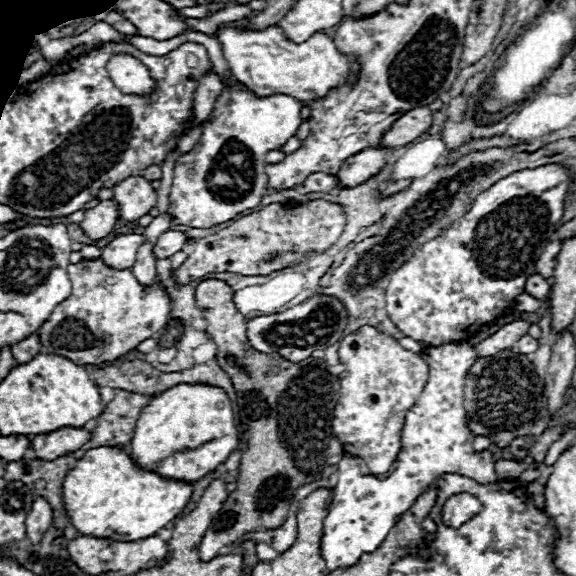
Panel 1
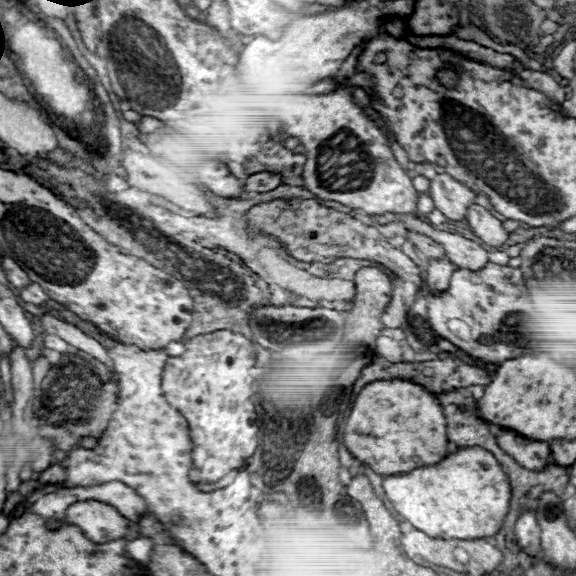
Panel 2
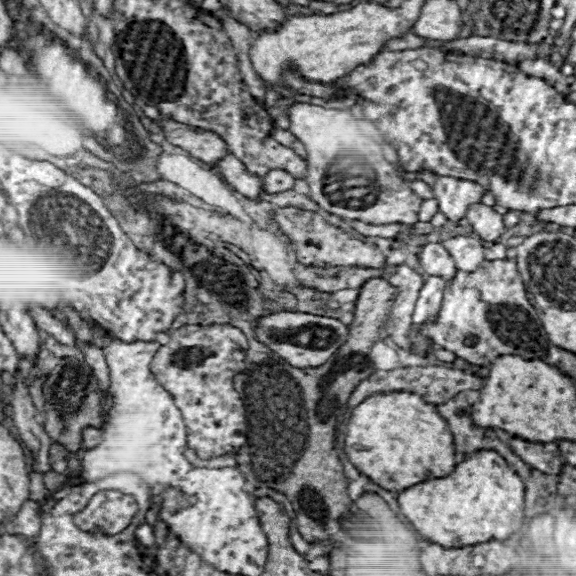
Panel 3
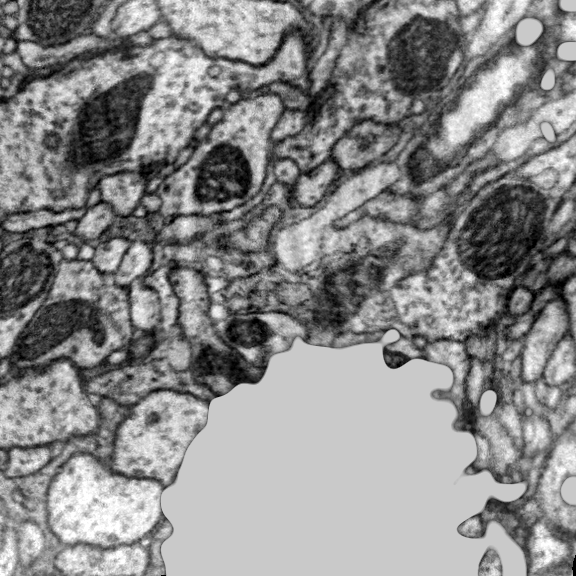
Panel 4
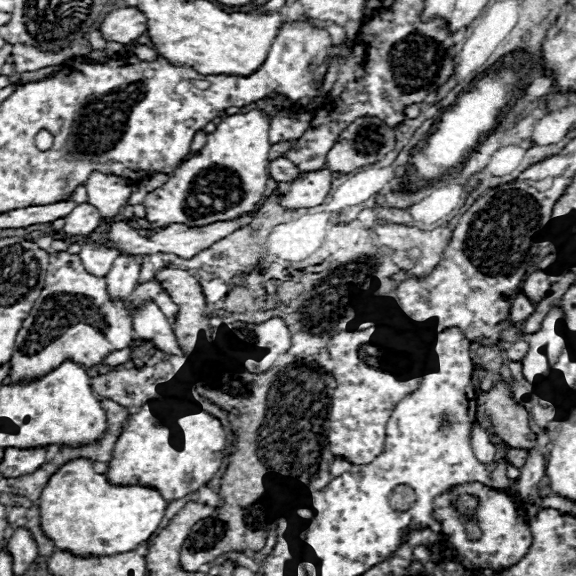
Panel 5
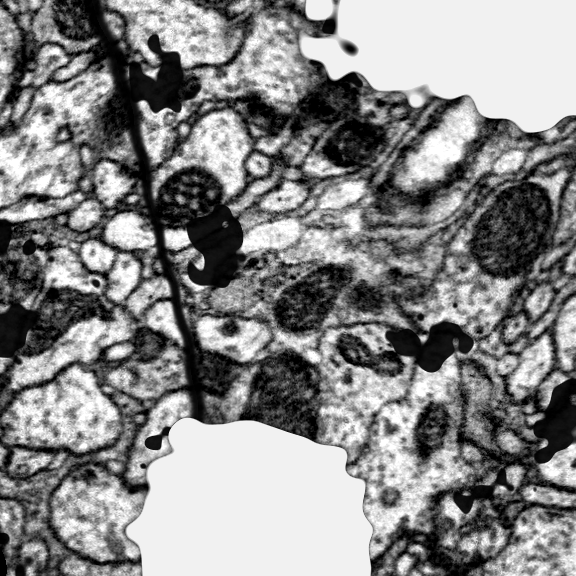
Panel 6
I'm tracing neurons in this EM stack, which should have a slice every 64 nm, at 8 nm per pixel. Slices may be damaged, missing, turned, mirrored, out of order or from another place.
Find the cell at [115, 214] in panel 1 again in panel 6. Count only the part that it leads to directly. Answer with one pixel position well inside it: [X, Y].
[88, 213]

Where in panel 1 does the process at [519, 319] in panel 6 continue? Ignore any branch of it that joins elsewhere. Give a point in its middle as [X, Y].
[536, 286]

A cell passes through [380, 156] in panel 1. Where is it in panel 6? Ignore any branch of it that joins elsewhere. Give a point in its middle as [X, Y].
[288, 195]

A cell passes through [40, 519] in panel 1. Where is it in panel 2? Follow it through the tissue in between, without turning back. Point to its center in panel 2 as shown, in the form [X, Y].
[528, 531]

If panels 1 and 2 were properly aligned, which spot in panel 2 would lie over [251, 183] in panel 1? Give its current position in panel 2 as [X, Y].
[320, 172]

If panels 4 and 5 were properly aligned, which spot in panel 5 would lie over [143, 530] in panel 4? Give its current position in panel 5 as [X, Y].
[144, 535]

